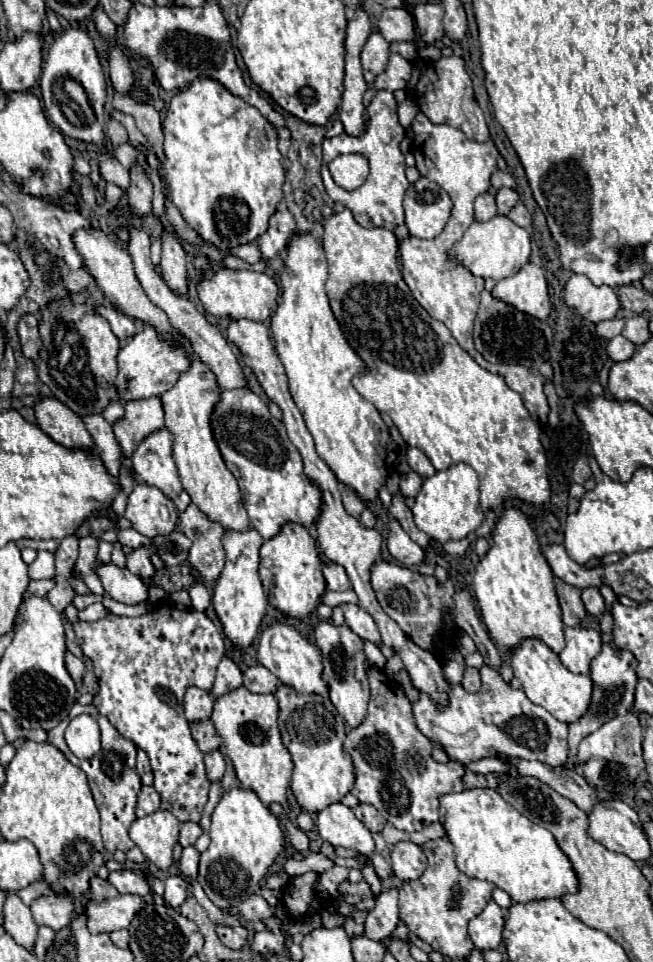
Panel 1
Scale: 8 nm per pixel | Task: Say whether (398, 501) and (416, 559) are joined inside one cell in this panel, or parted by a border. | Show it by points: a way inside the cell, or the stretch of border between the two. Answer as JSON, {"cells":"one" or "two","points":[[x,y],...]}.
{"cells":"two","points":[[390,513],[400,522],[400,525],[412,538],[412,541],[415,541],[426,551]]}

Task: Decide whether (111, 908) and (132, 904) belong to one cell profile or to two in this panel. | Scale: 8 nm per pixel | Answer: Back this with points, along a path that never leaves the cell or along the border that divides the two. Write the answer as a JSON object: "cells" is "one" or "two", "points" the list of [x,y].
{"cells":"one","points":[[120,904]]}

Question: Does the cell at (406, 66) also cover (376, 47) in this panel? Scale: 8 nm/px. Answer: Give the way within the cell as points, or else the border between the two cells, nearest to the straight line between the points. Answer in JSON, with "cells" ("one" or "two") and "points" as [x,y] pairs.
{"cells":"two","points":[[371,85],[374,82],[374,79],[378,75],[380,75],[380,73],[382,73],[382,71],[384,71],[384,69],[386,68],[391,53]]}

